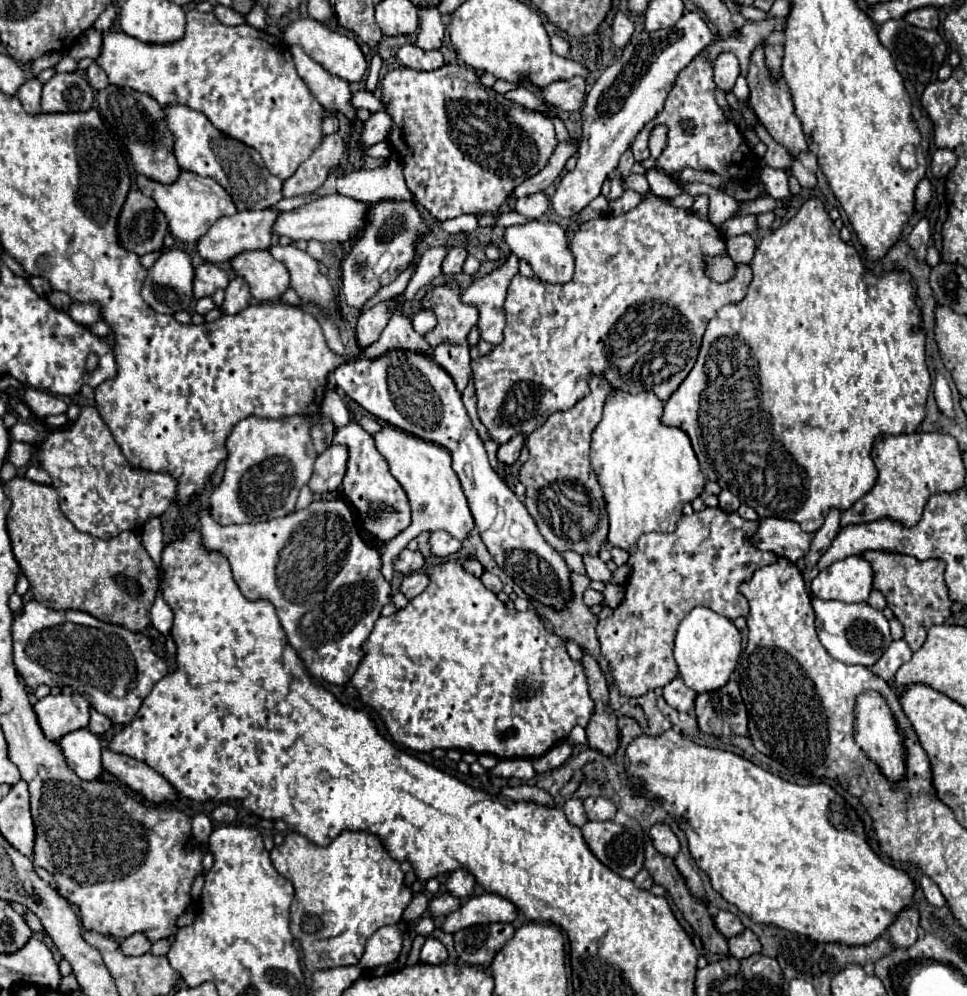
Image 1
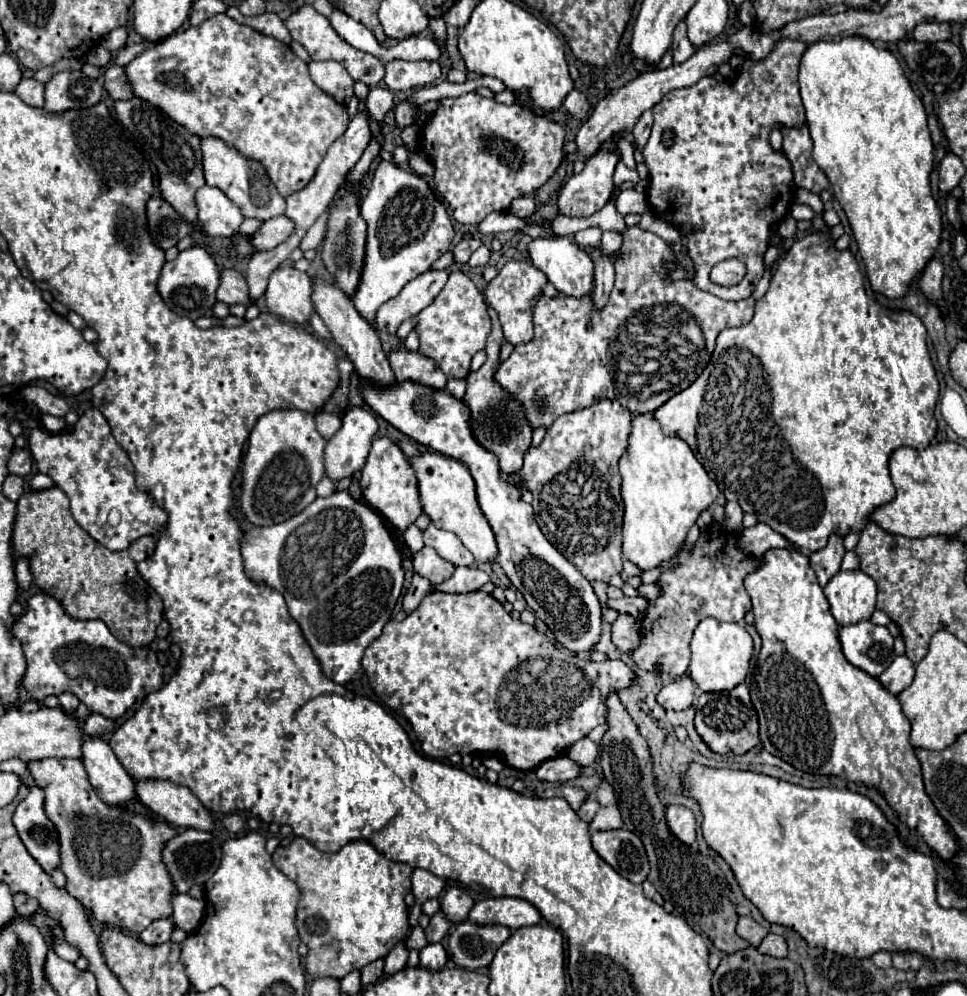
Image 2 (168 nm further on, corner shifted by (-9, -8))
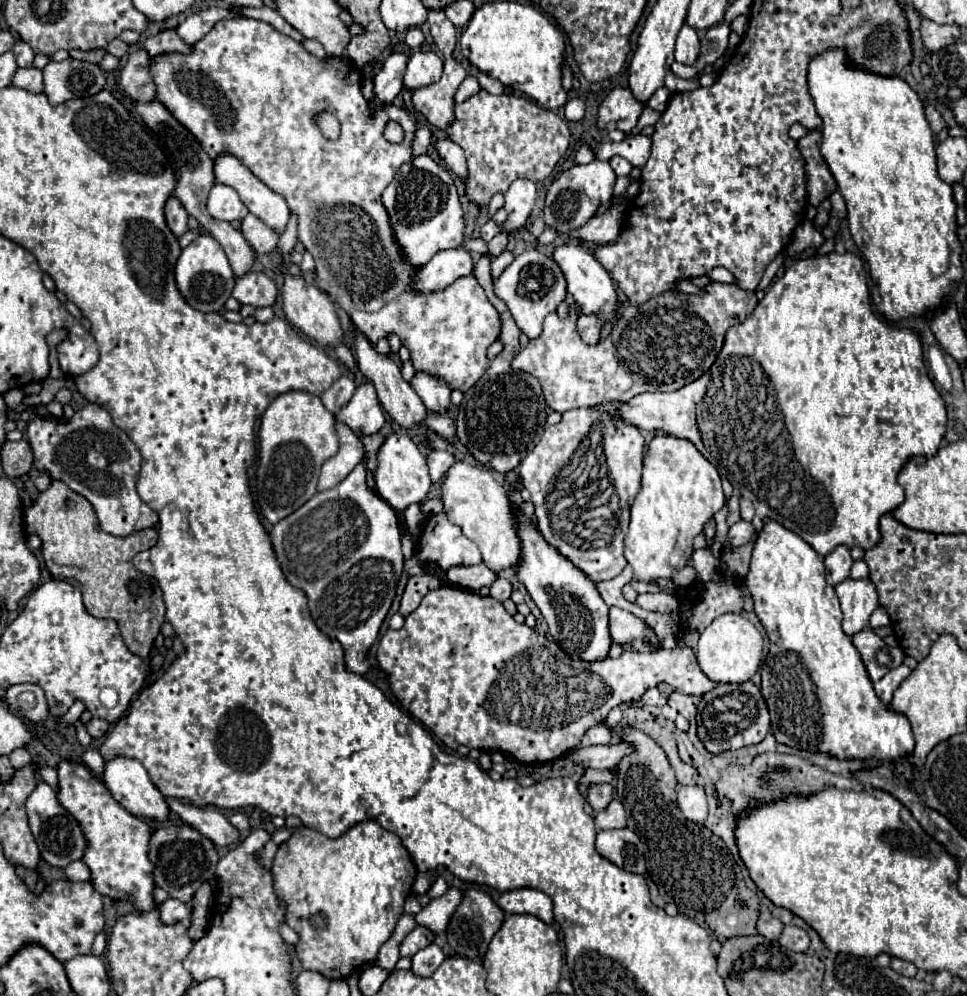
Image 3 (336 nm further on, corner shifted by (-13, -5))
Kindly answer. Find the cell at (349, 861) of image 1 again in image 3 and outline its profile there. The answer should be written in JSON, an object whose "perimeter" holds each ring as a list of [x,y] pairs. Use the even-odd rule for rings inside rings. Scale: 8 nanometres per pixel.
{"perimeter":[[[365,820],[351,826],[339,838],[327,838],[325,834],[305,826],[297,828],[289,838],[289,844],[283,842],[279,846],[271,874],[277,898],[287,904],[285,922],[299,934],[295,950],[303,970],[315,970],[329,980],[343,980],[357,972],[361,964],[373,962],[381,944],[385,944],[393,934],[393,928],[403,914],[403,902],[411,894],[417,878],[417,868],[399,836],[385,830],[375,820]]]}

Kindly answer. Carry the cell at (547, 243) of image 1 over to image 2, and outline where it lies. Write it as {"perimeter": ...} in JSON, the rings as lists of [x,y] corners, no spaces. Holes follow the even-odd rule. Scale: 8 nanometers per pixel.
{"perimeter":[[[537,237],[527,245],[529,257],[533,265],[545,273],[545,277],[555,285],[557,291],[571,295],[571,297],[583,297],[593,291],[593,261],[591,257],[575,243],[575,239],[569,237]]]}

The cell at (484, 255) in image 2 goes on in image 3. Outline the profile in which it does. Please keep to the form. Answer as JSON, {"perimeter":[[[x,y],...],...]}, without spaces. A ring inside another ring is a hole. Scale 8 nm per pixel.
{"perimeter":[[[497,234],[497,236],[489,242],[489,256],[499,256],[501,252],[507,250],[507,244],[509,244],[507,234]]]}

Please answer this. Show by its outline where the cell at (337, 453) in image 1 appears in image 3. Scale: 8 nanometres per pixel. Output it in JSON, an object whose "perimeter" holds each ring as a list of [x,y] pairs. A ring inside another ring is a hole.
{"perimeter":[[[363,382],[357,386],[351,402],[337,414],[337,418],[347,424],[357,436],[359,434],[375,434],[385,424],[383,408],[377,400],[375,386],[371,382]]]}

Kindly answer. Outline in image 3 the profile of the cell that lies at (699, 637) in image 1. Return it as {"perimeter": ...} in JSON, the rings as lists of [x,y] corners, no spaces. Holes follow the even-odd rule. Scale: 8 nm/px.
{"perimeter":[[[729,612],[717,616],[701,632],[697,660],[705,676],[715,682],[747,682],[761,666],[761,650],[763,650],[763,636],[759,634],[759,630],[741,614]]]}

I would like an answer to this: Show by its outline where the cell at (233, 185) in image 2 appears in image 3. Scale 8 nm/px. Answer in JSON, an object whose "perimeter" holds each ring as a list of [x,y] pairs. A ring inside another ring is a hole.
{"perimeter":[[[223,154],[217,158],[215,178],[217,178],[217,182],[235,188],[251,214],[261,218],[277,234],[283,234],[283,230],[289,222],[289,216],[291,216],[287,202],[279,194],[269,190],[235,156]]]}

